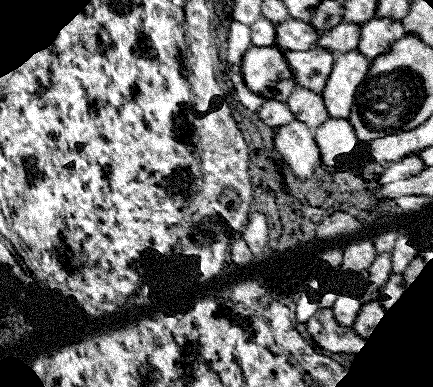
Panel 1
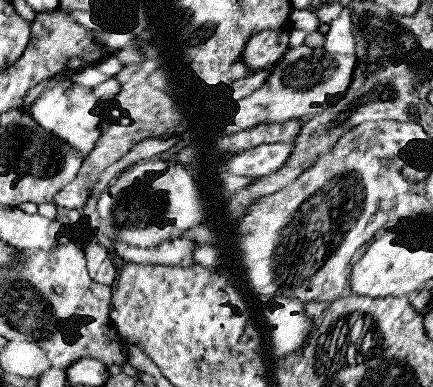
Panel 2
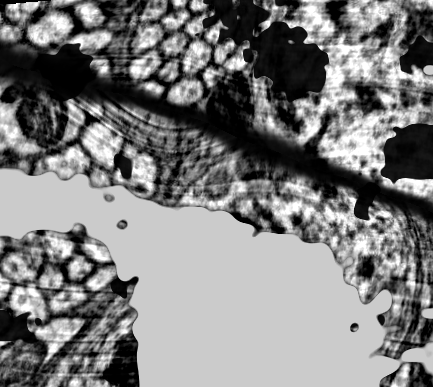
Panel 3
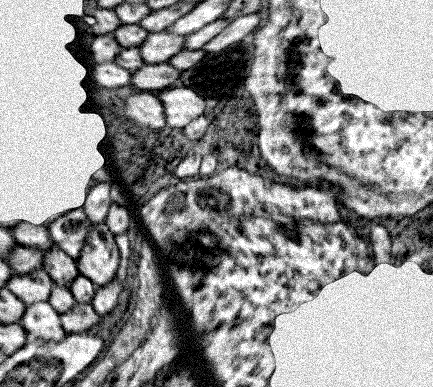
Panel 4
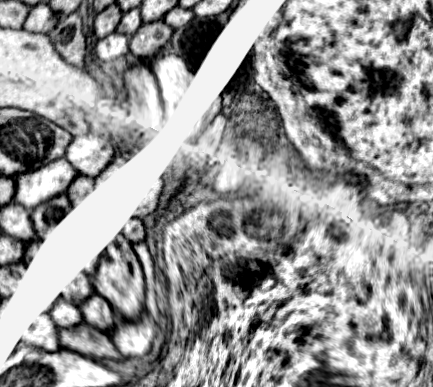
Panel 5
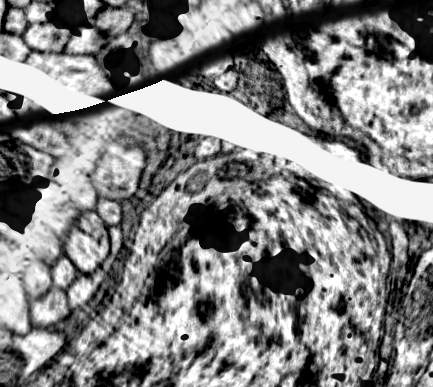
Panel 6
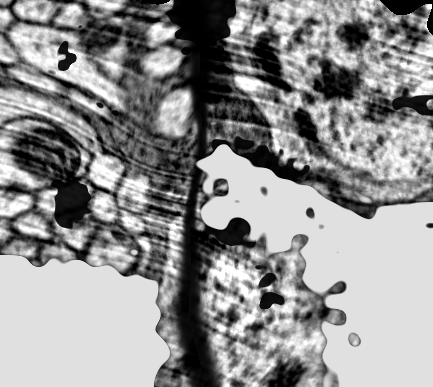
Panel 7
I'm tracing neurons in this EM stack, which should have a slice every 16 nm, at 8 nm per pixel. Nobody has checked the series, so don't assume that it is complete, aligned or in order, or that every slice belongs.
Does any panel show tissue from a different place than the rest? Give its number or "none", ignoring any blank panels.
2

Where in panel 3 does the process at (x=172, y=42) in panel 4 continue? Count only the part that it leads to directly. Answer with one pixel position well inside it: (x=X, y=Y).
(x=196, y=55)

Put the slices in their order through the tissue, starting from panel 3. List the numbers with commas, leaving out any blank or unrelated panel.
3, 6, 5, 4, 7, 1

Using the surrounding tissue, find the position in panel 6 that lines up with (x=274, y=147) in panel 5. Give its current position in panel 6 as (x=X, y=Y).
(x=279, y=111)

